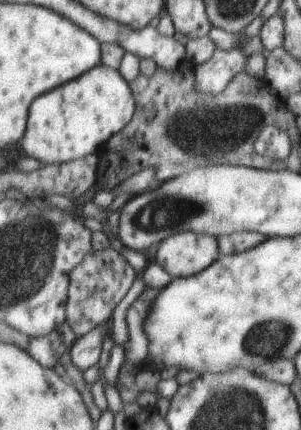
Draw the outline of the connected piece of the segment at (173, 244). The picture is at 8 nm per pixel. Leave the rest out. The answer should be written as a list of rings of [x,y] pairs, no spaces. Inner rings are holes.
[[[175,232],[158,244],[155,263],[172,278],[188,277],[217,260],[217,239],[212,235]]]

